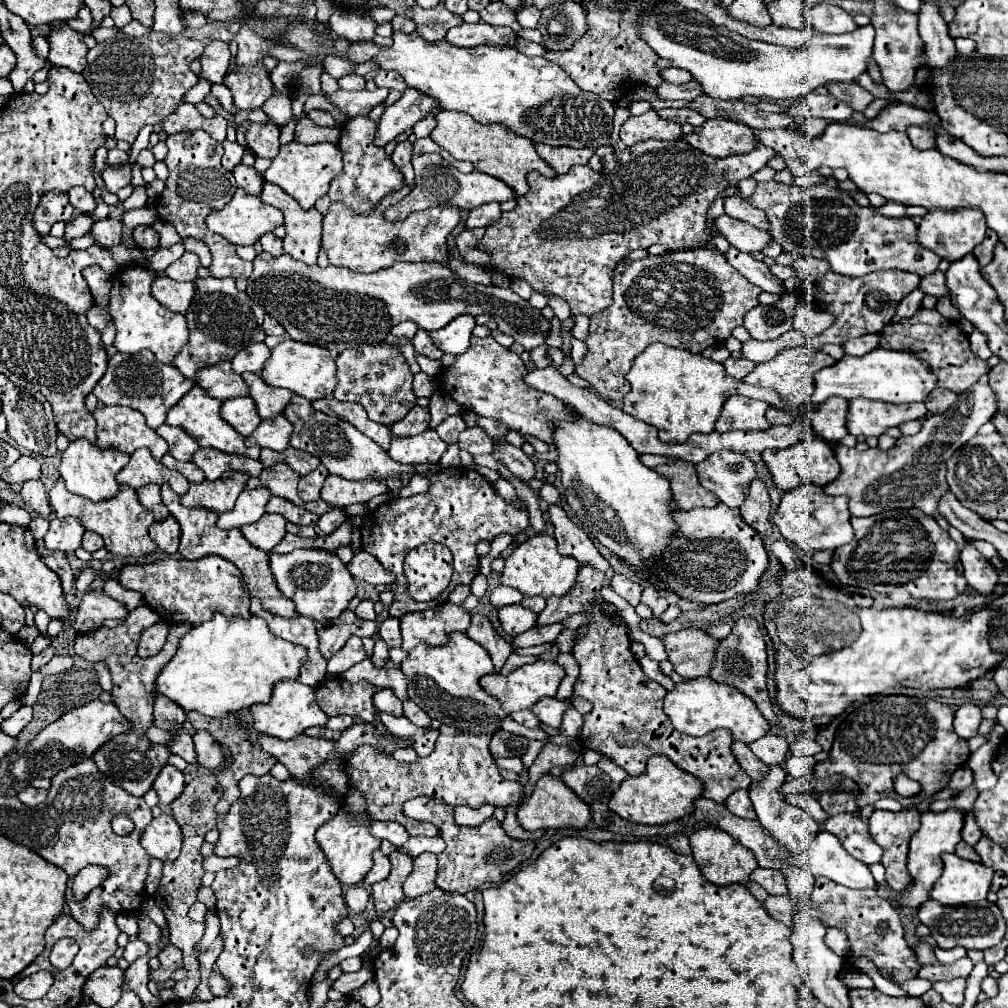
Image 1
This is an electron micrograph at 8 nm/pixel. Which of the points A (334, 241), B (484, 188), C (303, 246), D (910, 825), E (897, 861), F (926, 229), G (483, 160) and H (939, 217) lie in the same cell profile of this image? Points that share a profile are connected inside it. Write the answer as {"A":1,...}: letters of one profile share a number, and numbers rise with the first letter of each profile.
{"A":1,"B":2,"C":3,"D":4,"E":4,"F":5,"G":6,"H":5}

